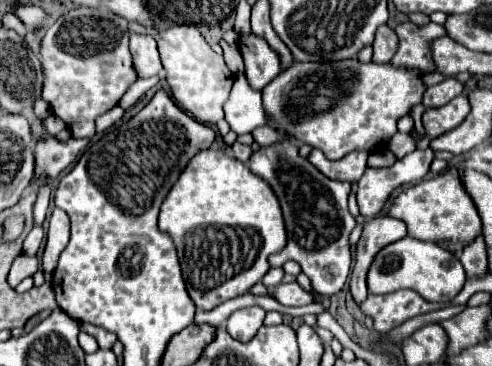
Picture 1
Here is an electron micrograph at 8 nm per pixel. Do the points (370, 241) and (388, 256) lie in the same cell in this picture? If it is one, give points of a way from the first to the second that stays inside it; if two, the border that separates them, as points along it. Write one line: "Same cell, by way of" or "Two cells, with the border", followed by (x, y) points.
Two cells, with the border (368, 294), (366, 276), (375, 255), (385, 245), (399, 241), (399, 239), (403, 239), (408, 234)

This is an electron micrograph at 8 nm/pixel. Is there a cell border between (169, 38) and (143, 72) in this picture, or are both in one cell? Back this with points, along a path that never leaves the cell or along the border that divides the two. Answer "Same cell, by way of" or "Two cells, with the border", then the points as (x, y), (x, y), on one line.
Two cells, with the border (130, 32), (139, 34), (140, 36), (153, 37), (153, 39), (156, 41), (160, 53), (163, 73)

